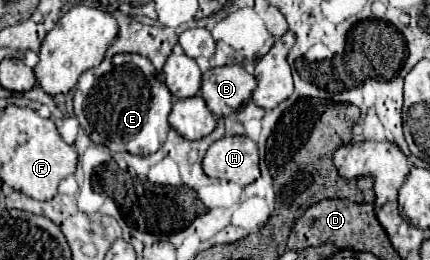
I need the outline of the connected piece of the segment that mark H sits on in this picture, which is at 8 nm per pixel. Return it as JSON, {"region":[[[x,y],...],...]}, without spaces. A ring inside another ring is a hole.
{"region":[[[224,136],[208,148],[202,168],[210,178],[248,186],[260,178],[258,146],[248,136]]]}

